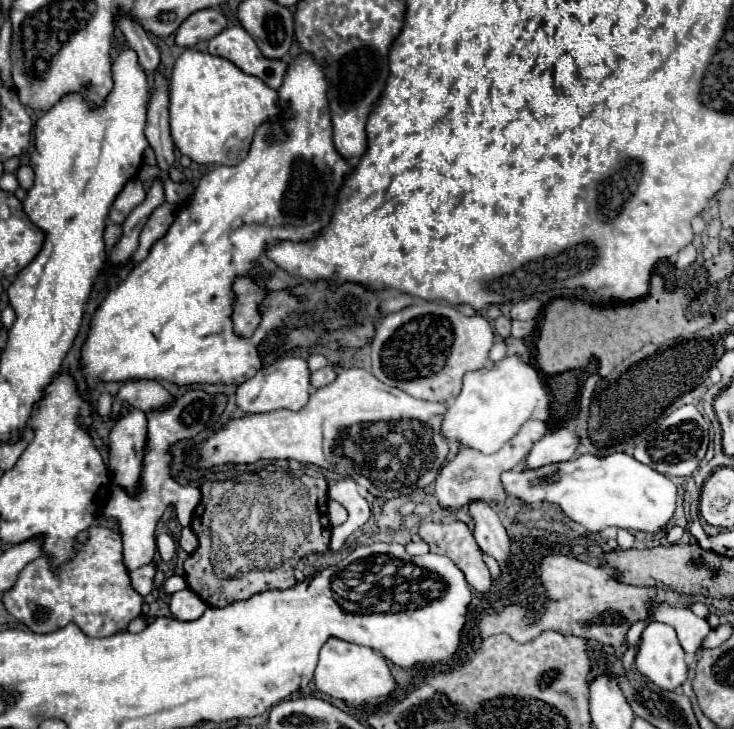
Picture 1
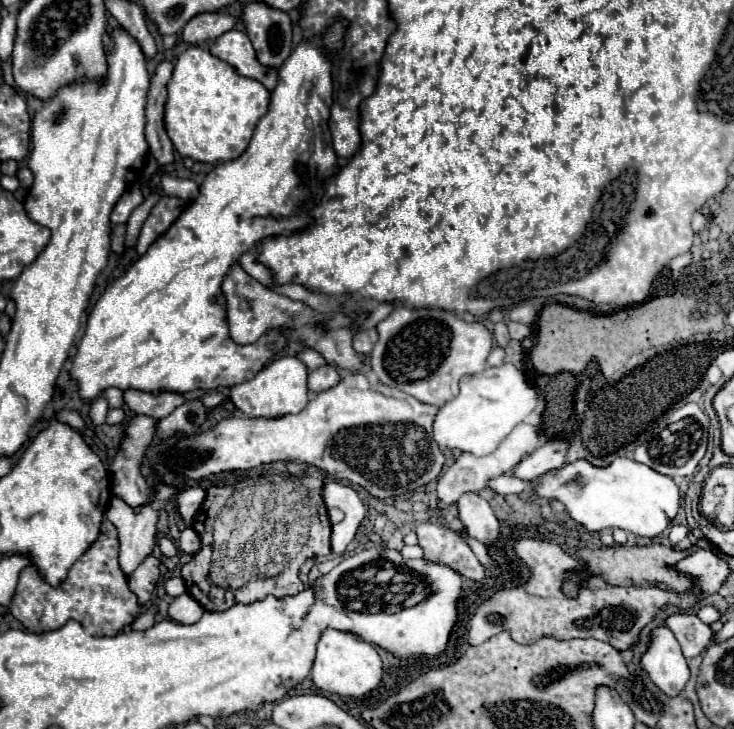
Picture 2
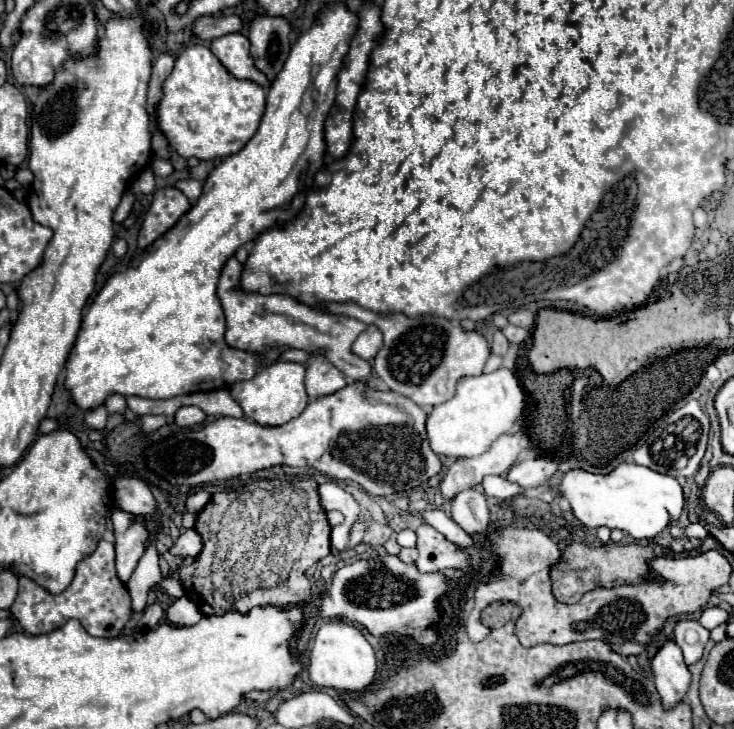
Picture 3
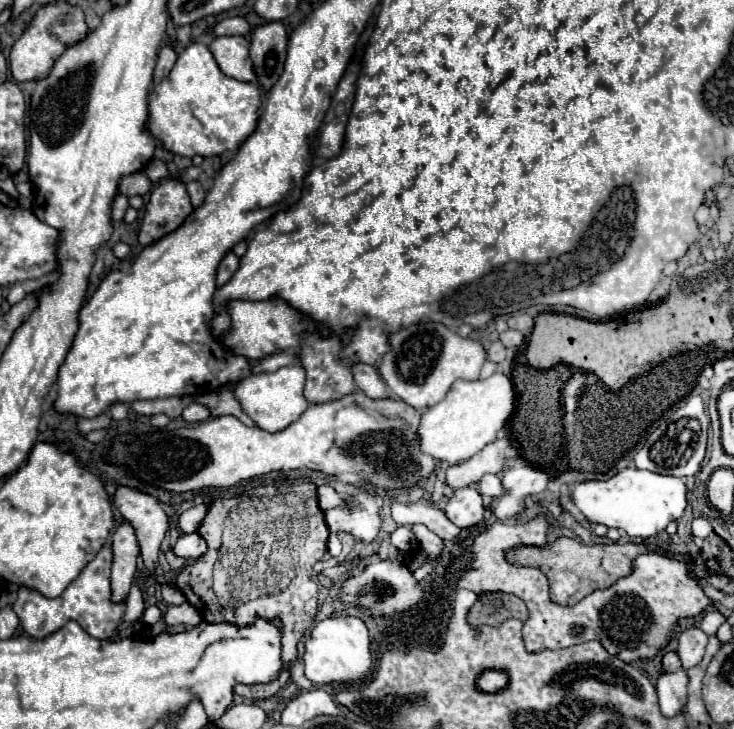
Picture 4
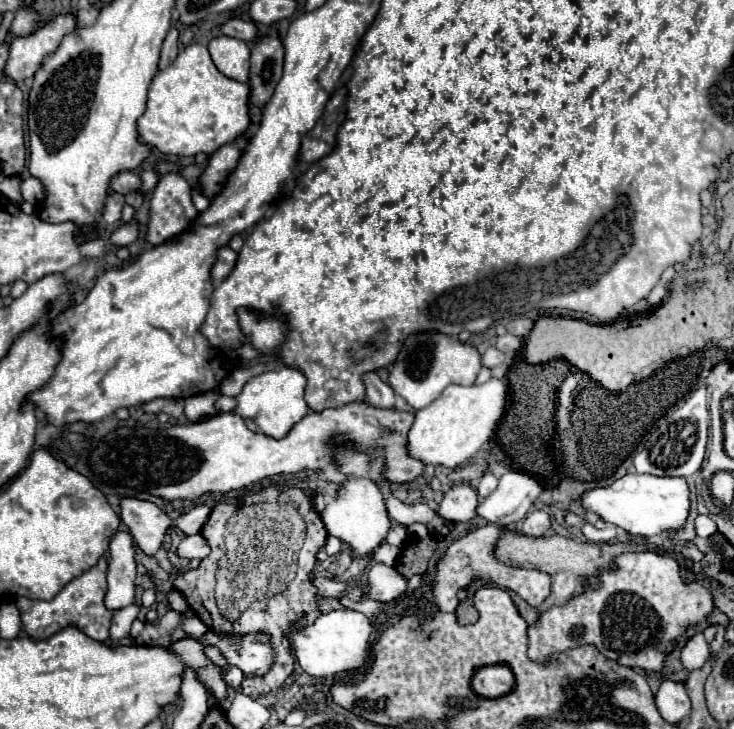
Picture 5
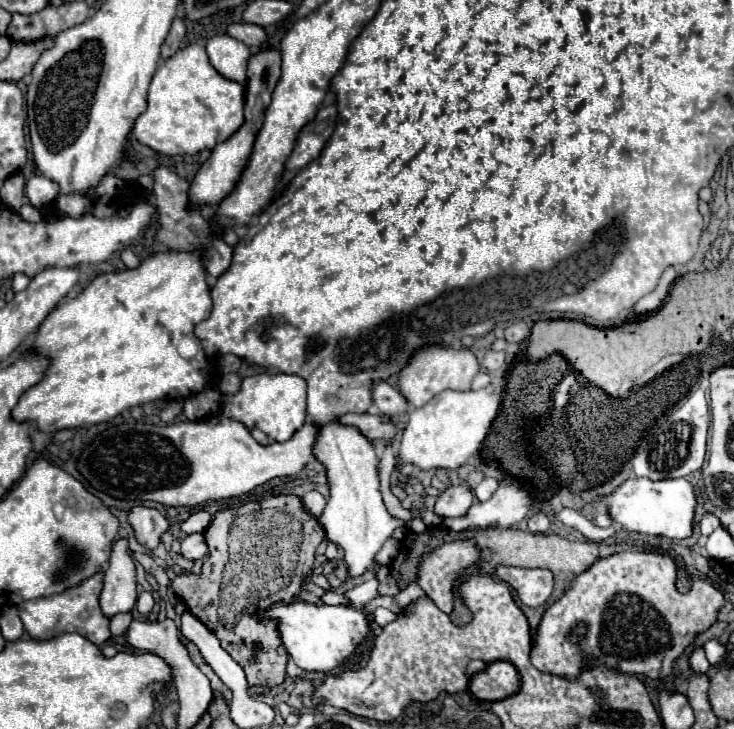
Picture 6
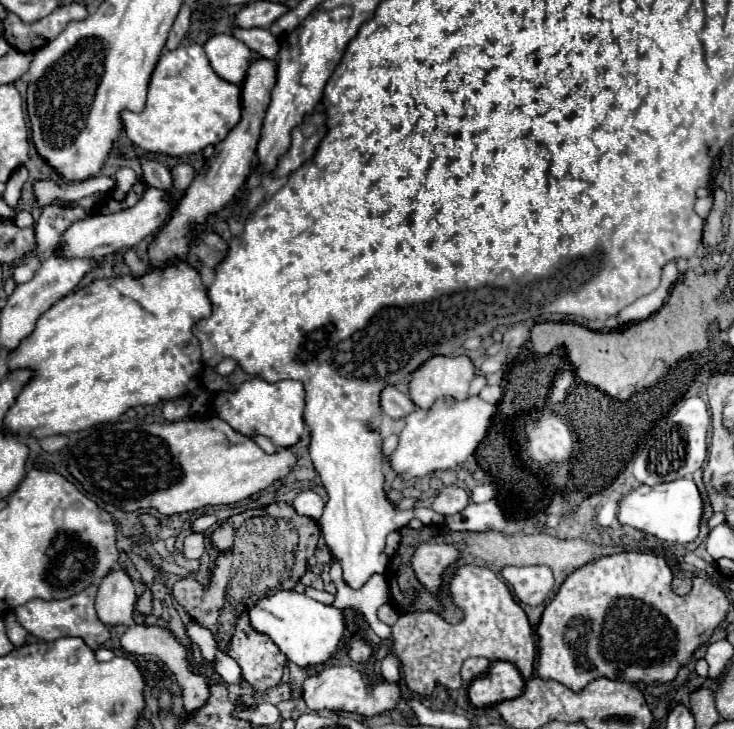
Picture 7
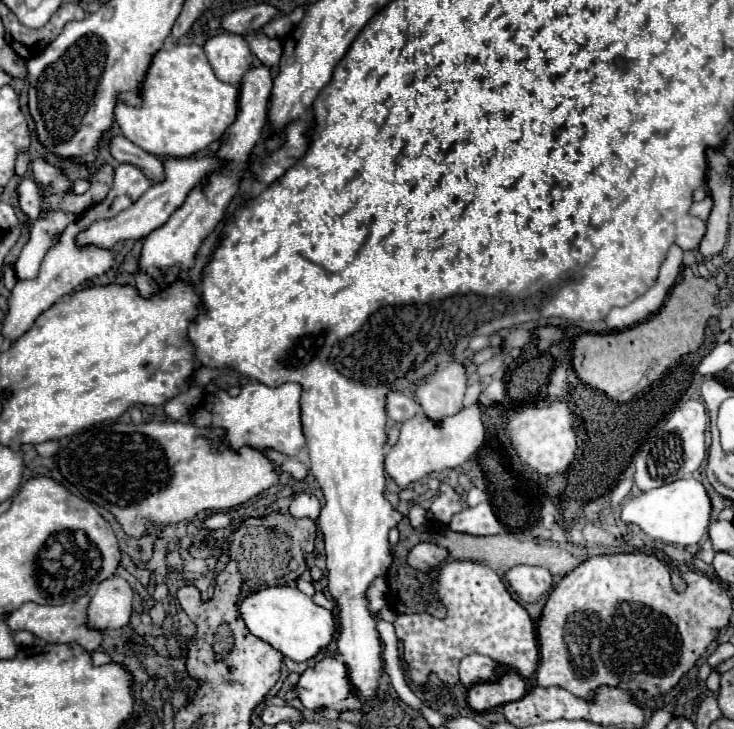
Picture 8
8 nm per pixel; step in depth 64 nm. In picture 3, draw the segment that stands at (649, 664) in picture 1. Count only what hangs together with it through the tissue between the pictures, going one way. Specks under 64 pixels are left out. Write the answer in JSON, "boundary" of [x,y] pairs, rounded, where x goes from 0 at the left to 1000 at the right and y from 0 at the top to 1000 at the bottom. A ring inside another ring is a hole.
{"boundary":[[[907,878],[896,889],[896,894],[886,903],[886,916],[905,971],[916,971],[932,960],[940,941],[940,919],[932,908],[926,886],[918,878]]]}

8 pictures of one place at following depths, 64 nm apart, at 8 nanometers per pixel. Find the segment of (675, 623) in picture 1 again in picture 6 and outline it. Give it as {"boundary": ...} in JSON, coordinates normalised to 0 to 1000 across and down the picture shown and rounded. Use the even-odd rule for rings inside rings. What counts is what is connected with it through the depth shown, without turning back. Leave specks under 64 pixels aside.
{"boundary":[[[951,886],[951,889],[943,892],[943,897],[940,897],[940,916],[946,922],[965,922],[967,911],[965,911],[965,903],[962,903],[956,886]]]}

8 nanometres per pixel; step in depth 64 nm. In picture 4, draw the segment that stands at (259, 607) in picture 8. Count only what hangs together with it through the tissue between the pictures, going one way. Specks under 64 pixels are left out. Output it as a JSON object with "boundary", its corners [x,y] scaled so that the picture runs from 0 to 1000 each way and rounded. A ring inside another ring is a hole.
{"boundary":[[[452,845],[447,850],[433,853],[425,861],[422,875],[417,878],[414,911],[417,911],[417,930],[425,933],[428,938],[493,936],[496,927],[507,922],[510,911],[499,856],[490,848],[466,848],[466,845]]]}

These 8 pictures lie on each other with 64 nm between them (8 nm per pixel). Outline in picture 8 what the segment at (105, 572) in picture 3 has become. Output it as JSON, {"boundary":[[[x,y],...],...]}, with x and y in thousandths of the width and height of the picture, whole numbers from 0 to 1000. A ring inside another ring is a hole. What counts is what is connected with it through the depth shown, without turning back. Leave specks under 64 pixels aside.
{"boundary":[[[112,818],[101,826],[79,829],[79,831],[57,831],[49,826],[38,826],[14,842],[8,848],[8,856],[14,859],[14,864],[38,864],[63,881],[104,881],[120,894],[128,894],[136,889],[142,872],[136,864],[120,859],[120,840],[117,840],[120,829],[123,829],[123,818]]]}

